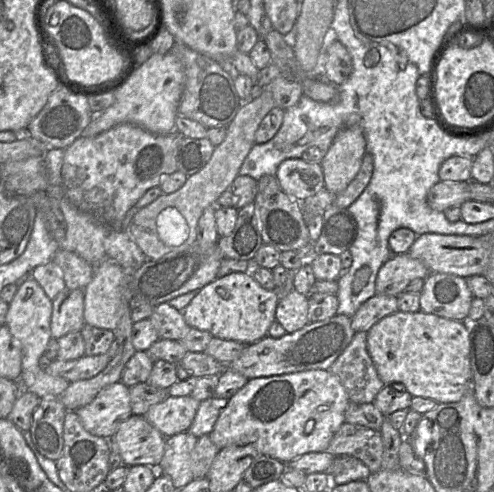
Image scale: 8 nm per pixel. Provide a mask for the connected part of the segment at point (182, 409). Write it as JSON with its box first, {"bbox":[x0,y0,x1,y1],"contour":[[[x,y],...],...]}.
{"bbox":[143,395,199,438],"contour":[[[169,395],[165,400],[152,405],[143,416],[167,438],[189,430],[199,402],[190,395]]]}

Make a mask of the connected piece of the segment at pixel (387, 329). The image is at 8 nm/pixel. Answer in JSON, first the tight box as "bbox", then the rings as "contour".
{"bbox":[367,310,472,403],"contour":[[[398,310],[370,328],[367,350],[384,386],[400,383],[412,397],[429,398],[437,403],[458,402],[472,386],[468,321],[451,320],[421,310]]]}

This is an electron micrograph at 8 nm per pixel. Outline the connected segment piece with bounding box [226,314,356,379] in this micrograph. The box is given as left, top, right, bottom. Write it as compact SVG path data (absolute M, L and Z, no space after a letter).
M336 314L323 321L309 322L303 328L286 333L280 338L265 336L253 344L246 345L241 355L226 368L235 370L248 379L306 370L329 370L356 333L352 328L351 320L347 315Z

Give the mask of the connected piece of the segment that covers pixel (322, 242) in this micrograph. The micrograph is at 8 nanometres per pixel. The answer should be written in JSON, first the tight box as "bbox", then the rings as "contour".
{"bbox":[312,203,357,257],"contour":[[[333,203],[323,214],[322,232],[312,244],[312,257],[325,253],[339,256],[349,250],[356,234],[357,225],[352,214]]]}

